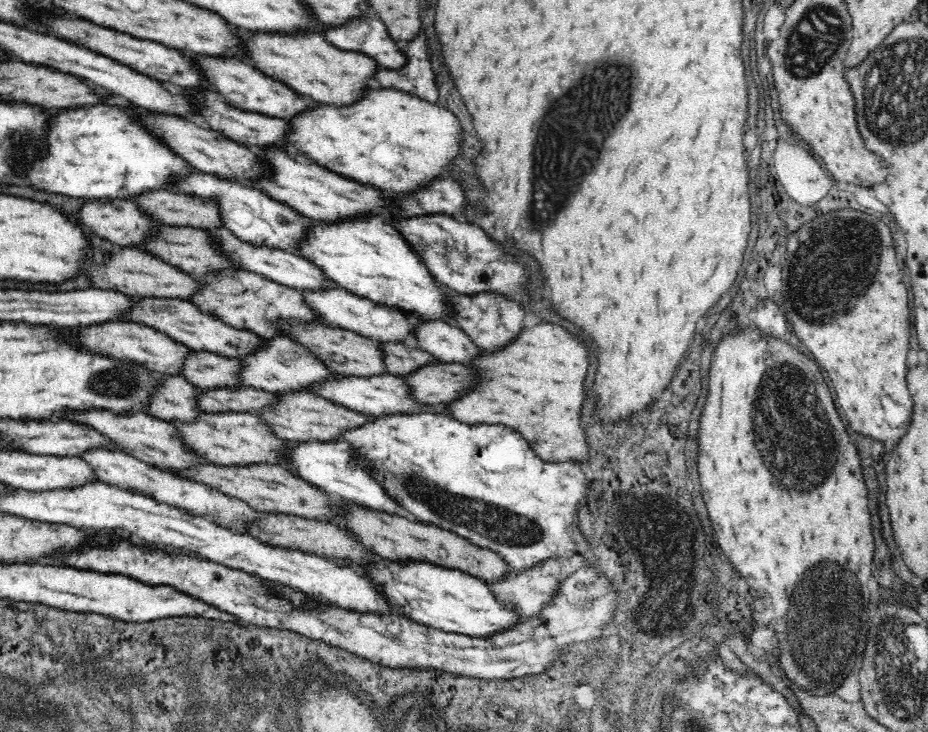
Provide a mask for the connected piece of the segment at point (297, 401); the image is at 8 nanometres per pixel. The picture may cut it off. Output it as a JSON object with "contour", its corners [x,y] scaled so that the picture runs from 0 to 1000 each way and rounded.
{"contour":[[[336,536],[300,538],[301,551],[284,559],[279,570],[295,589],[300,598],[323,604],[358,604],[371,601],[373,589],[404,575],[407,568],[377,560],[373,555],[351,546]]]}

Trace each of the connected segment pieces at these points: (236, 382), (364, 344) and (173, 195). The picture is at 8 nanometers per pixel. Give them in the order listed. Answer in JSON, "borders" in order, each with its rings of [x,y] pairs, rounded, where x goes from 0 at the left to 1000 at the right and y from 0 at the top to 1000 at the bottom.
{"borders":[[[[207,480],[199,493],[195,512],[216,533],[253,531],[263,529],[259,492],[242,489],[228,481]]],[[[310,439],[305,448],[309,451],[314,463],[330,473],[334,481],[349,493],[349,497],[356,505],[365,512],[399,516],[418,511],[411,470],[403,463],[388,459],[379,452],[356,443],[349,447],[345,441],[342,444],[328,444],[328,441],[321,441],[321,439]]],[[[179,260],[162,261],[144,273],[153,288],[166,294],[166,299],[177,307],[207,310],[222,317],[242,310],[236,276],[230,270]]]]}

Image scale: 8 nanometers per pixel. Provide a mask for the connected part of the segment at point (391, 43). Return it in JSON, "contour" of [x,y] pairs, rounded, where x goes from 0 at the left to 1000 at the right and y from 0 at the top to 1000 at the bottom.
{"contour":[[[404,20],[379,26],[370,34],[353,36],[349,51],[361,64],[402,79],[411,93],[429,96],[440,85],[432,59],[419,48],[413,27]]]}

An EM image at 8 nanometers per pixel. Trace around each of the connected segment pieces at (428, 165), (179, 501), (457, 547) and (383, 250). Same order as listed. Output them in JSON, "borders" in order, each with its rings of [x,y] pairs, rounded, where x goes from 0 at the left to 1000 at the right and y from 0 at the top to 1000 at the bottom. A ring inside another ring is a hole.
{"borders":[[[[401,119],[397,128],[392,130],[392,134],[379,145],[369,145],[369,148],[361,148],[360,145],[353,145],[344,142],[341,150],[336,153],[330,153],[325,158],[319,160],[311,167],[311,172],[316,175],[315,183],[310,183],[313,187],[313,195],[319,201],[321,209],[329,210],[334,217],[337,217],[341,223],[362,238],[375,242],[380,247],[384,246],[387,250],[400,253],[401,255],[412,258],[414,261],[422,262],[423,265],[439,266],[440,264],[447,264],[448,261],[454,261],[457,255],[464,253],[466,246],[470,246],[472,240],[476,240],[485,221],[489,216],[496,213],[496,199],[498,199],[498,172],[494,169],[491,158],[471,142],[466,142],[458,139],[457,137],[452,137],[442,128],[436,128],[435,126],[428,126],[427,123],[420,123],[418,120]]],[[[97,613],[87,624],[101,641],[106,656],[112,661],[117,661],[149,676],[164,679],[168,687],[181,689],[185,694],[190,693],[190,695],[200,698],[200,701],[211,706],[224,708],[224,710],[241,723],[269,731],[268,719],[284,706],[281,698],[274,697],[263,683],[244,678],[244,675],[239,675],[236,669],[231,669],[223,661],[207,657],[198,650],[191,650],[183,643],[157,634],[138,619],[116,616],[116,613]]],[[[373,684],[370,704],[364,710],[360,710],[360,714],[374,721],[394,749],[417,768],[468,770],[473,776],[500,781],[520,792],[526,799],[528,795],[545,792],[550,787],[550,781],[555,780],[537,755],[527,749],[517,749],[505,738],[472,721],[470,717],[443,713],[431,704],[400,698],[394,693],[384,690],[384,687]]],[[[401,295],[399,301],[394,298],[394,301],[369,302],[365,307],[364,305],[356,307],[356,305],[342,303],[336,307],[321,348],[342,361],[363,391],[373,395],[380,403],[391,404],[404,414],[425,419],[445,437],[488,441],[486,413],[489,407],[489,399],[475,389],[466,377],[455,348],[446,342],[439,328],[435,328],[428,310],[425,306],[416,306],[412,301],[407,295]]]]}

